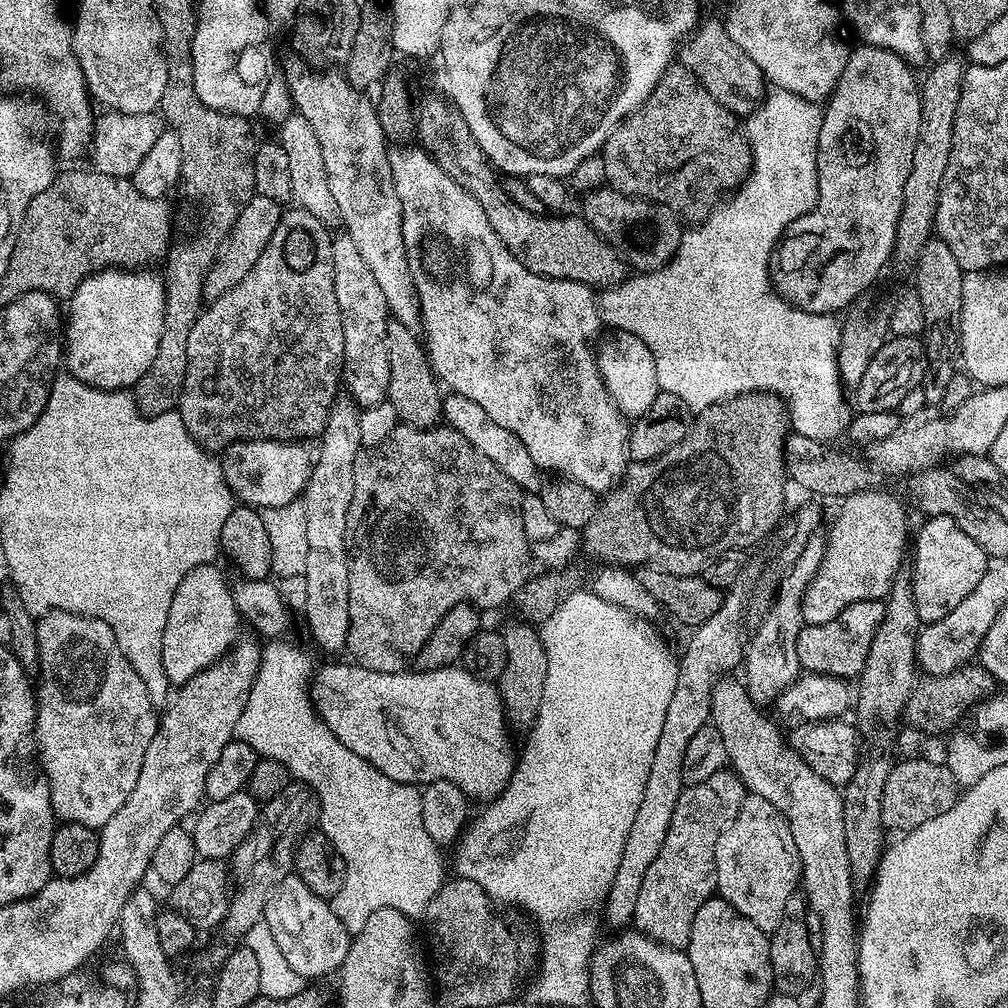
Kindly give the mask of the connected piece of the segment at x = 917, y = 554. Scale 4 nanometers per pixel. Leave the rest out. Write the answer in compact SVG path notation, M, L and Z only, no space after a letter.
M929 516L923 522L925 524L916 536L916 549L910 552L912 593L921 625L946 618L946 614L950 614L950 610L954 610L954 606L958 606L958 602L978 586L990 559L982 546L978 546L978 542L974 542L974 538L954 522L954 518Z

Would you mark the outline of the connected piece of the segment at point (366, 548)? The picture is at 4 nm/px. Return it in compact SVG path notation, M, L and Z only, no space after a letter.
M397 423L394 430L390 430L390 435L384 441L378 442L378 446L361 450L358 458L354 462L354 494L350 502L350 514L348 515L348 527L350 529L350 543L348 545L348 581L350 582L350 626L348 627L348 646L347 651L352 652L351 659L360 667L366 670L378 670L379 672L403 672L415 661L418 650L422 650L422 646L426 646L426 638L430 638L430 634L434 634L434 626L438 626L438 622L442 622L442 618L448 610L459 604L471 602L477 609L484 608L500 608L524 583L528 580L528 567L533 567L534 561L532 551L526 542L526 529L522 527L522 489L516 485L517 481L511 476L502 474L502 470L498 470L498 466L494 466L494 462L490 462L490 458L486 458L486 454L482 454L478 450L474 450L474 446L470 446L470 442L466 438L462 438L462 434L458 434L458 430L447 426L437 426L434 428L415 428L409 424Z

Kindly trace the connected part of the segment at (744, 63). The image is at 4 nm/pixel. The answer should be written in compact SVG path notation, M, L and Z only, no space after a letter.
M705 19L697 31L687 37L678 49L678 60L683 67L694 73L698 82L723 108L735 112L737 117L747 118L760 107L766 95L766 81L762 70L726 34L719 19Z

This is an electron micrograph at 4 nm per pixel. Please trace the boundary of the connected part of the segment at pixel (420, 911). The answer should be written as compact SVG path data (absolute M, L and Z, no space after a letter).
M272 640L268 645L265 643L260 654L260 672L236 723L235 739L250 745L257 757L282 762L289 777L308 785L316 793L316 800L320 804L319 831L328 839L331 851L344 859L344 885L338 894L330 897L330 903L348 933L363 930L366 918L370 918L374 910L383 908L398 910L409 918L423 917L426 906L430 906L430 898L434 898L434 894L438 894L444 885L446 873L444 860L440 857L441 845L434 843L430 834L426 834L426 825L422 822L421 789L414 784L386 778L382 770L358 758L354 750L342 746L342 742L325 726L312 706L310 675L313 670L314 664L308 661L307 654L298 645L288 640Z

